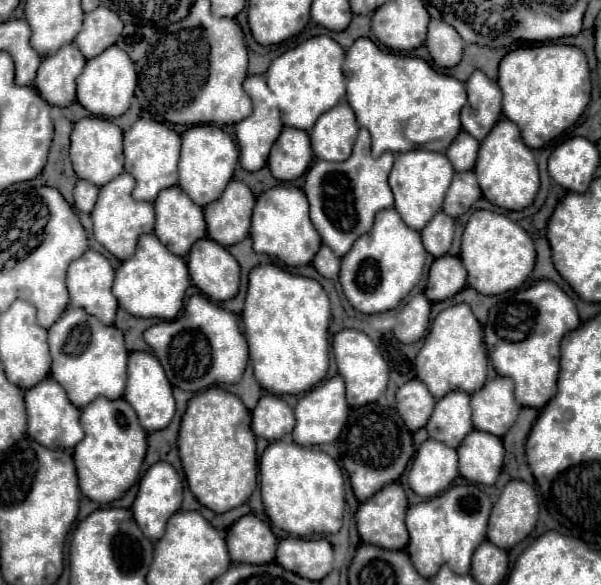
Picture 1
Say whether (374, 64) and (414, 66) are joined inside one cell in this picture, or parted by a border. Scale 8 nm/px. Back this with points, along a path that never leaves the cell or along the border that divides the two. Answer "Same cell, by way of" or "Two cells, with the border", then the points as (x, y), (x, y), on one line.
Same cell, by way of (394, 59)

